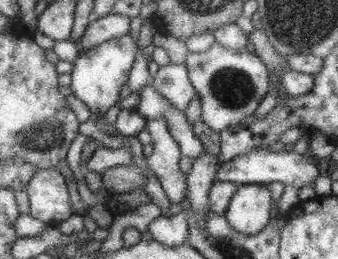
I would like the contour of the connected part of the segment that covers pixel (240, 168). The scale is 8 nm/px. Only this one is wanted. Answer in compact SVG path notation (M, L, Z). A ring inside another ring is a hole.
M252 147L247 153L239 154L237 157L219 163L215 172L217 181L228 181L237 185L262 184L269 182L281 182L284 185L283 193L279 198L277 210L284 215L296 203L298 189L304 185L314 186L314 180L318 176L318 171L314 167L314 156L307 155L306 152L297 155L294 151L272 151L267 147Z

